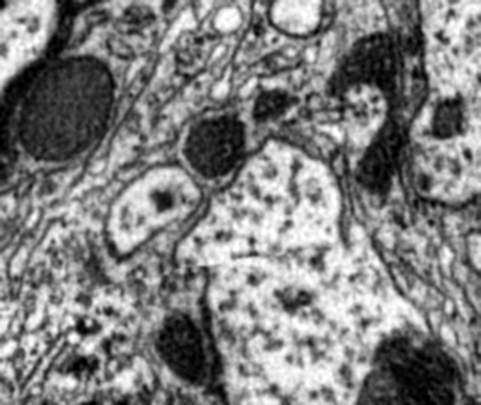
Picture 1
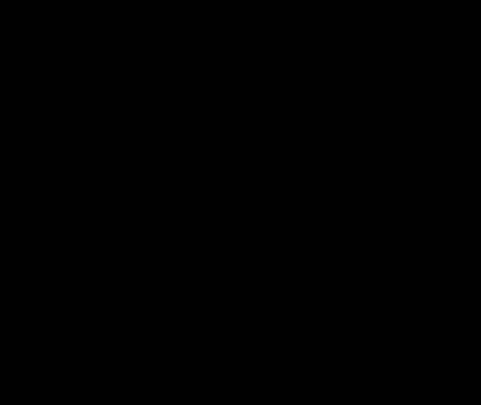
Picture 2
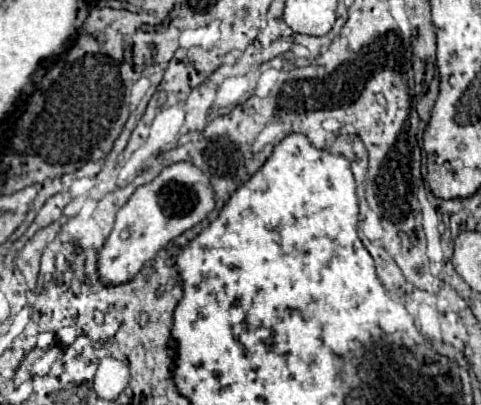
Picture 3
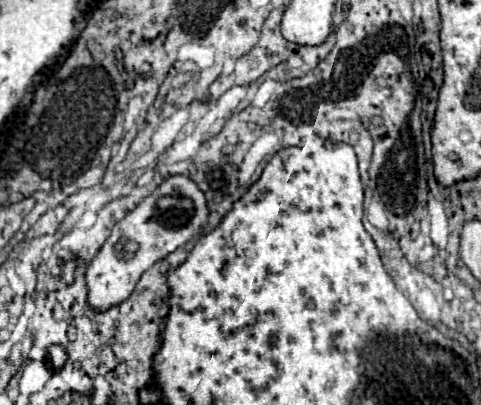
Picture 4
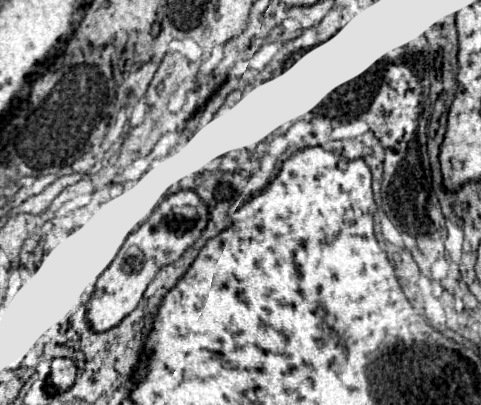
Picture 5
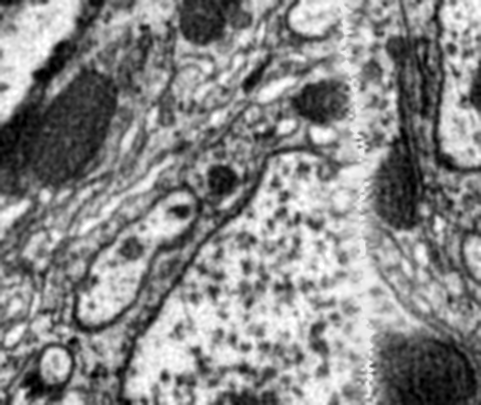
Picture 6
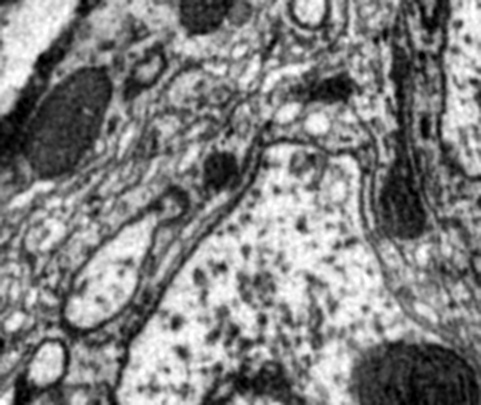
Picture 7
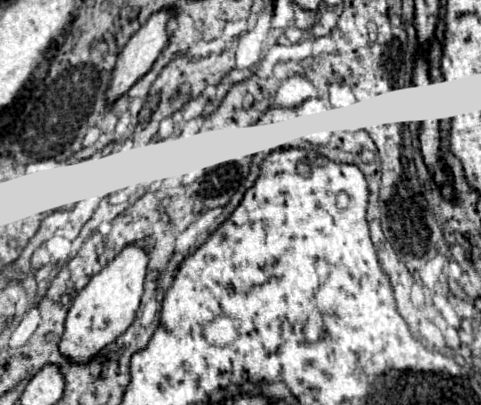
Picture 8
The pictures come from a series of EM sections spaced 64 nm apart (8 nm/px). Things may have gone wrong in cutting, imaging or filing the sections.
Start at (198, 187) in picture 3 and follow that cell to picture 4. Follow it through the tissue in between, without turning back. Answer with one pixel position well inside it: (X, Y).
(163, 223)

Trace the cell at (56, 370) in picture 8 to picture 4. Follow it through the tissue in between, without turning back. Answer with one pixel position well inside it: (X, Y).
(56, 354)

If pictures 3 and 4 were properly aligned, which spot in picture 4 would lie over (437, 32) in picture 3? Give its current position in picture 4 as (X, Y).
(441, 21)

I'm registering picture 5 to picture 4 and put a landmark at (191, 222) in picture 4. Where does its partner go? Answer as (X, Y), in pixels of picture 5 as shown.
(196, 229)

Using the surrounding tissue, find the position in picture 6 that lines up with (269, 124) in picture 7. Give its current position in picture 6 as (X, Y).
(270, 132)

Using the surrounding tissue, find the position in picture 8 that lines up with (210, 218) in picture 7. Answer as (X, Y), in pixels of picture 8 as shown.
(212, 225)

